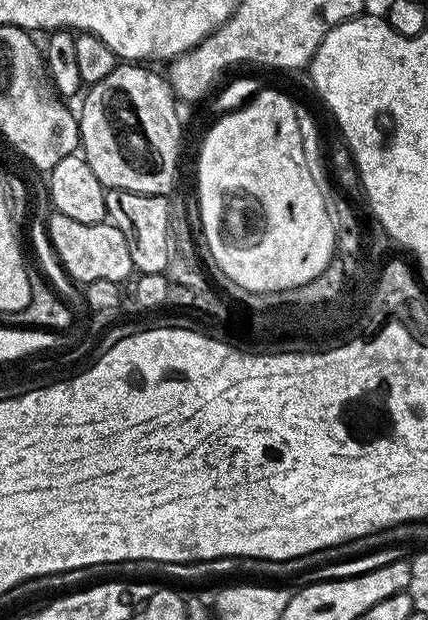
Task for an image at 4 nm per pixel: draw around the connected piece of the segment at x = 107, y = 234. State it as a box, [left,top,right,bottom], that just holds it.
[44,211,134,286]

